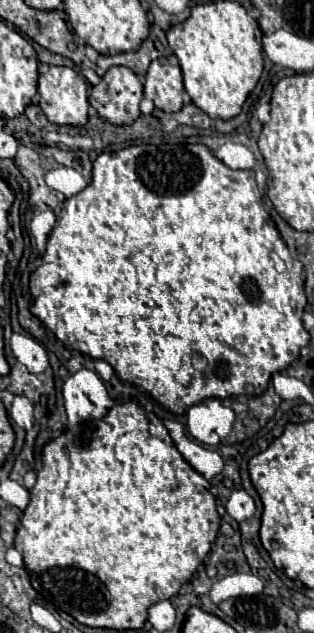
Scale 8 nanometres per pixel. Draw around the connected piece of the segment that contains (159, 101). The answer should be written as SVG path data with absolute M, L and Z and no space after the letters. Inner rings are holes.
M160 59L150 63L144 83L144 97L152 99L162 111L174 113L184 105L184 83L178 65L162 63Z

